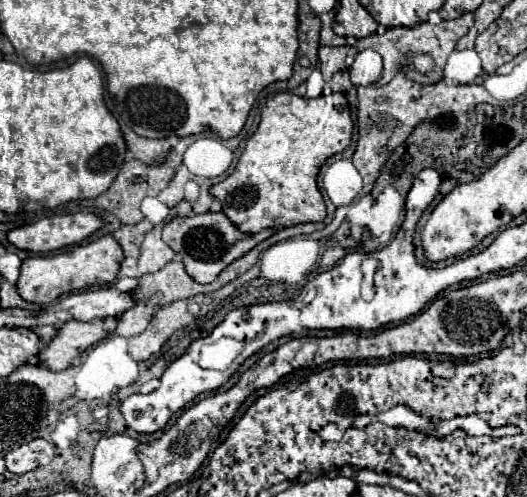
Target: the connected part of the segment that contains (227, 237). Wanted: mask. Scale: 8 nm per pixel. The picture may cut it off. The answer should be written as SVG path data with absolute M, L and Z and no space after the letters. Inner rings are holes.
M204 212L196 216L176 216L170 222L164 224L162 240L178 254L178 258L184 262L184 268L192 280L198 284L210 284L216 280L216 276L234 260L242 258L248 250L252 250L256 244L266 240L272 234L272 230L262 230L258 234L244 234L240 232L222 212Z

